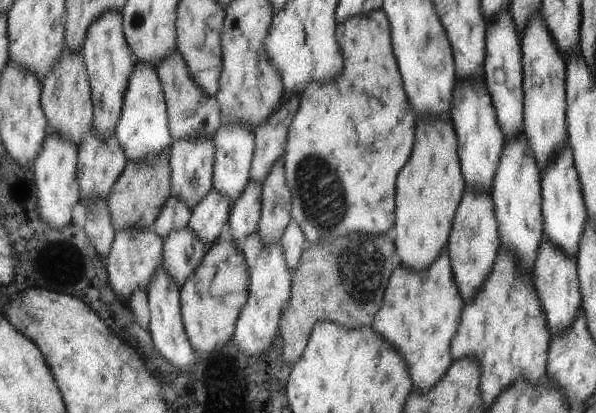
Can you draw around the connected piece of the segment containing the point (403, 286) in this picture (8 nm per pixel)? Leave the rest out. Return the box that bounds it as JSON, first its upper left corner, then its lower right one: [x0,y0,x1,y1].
[371,250,465,392]

